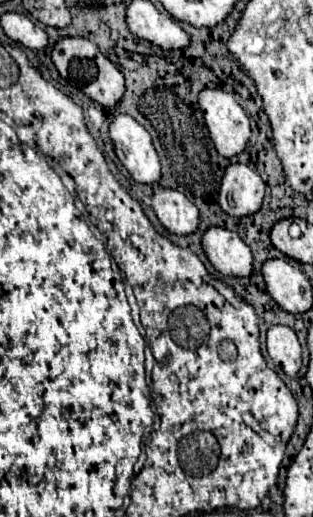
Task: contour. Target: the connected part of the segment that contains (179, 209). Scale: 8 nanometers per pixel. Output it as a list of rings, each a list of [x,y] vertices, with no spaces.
[[[154,186],[152,210],[158,216],[158,222],[168,232],[178,234],[178,236],[192,234],[200,222],[198,208],[182,192],[172,190],[172,188]]]

